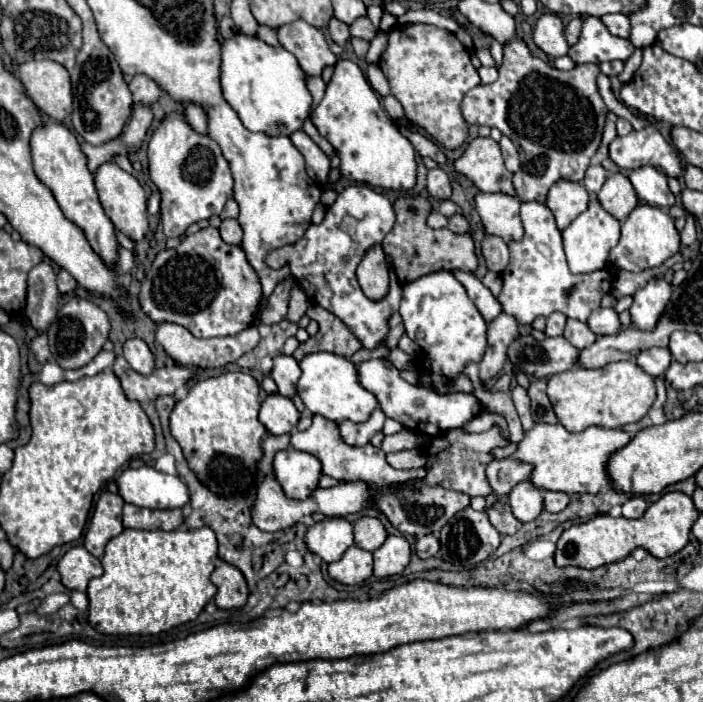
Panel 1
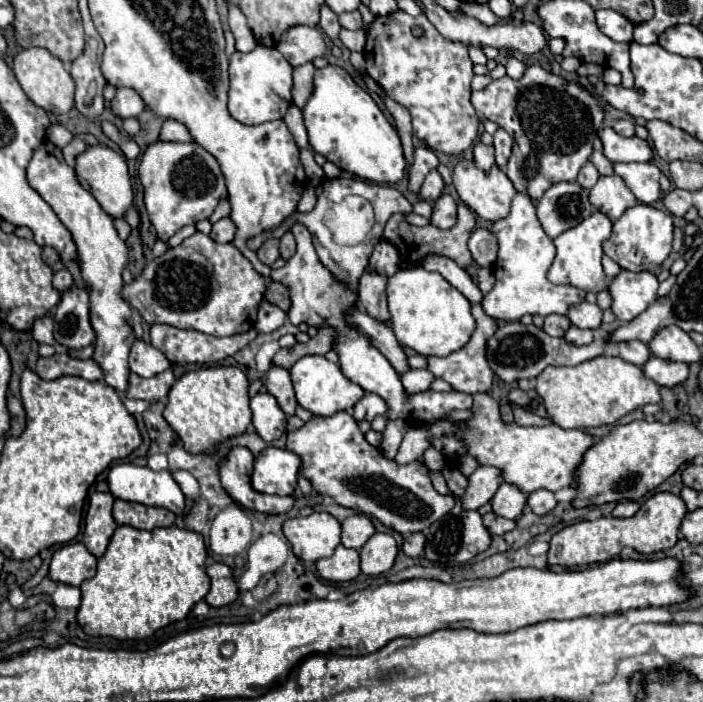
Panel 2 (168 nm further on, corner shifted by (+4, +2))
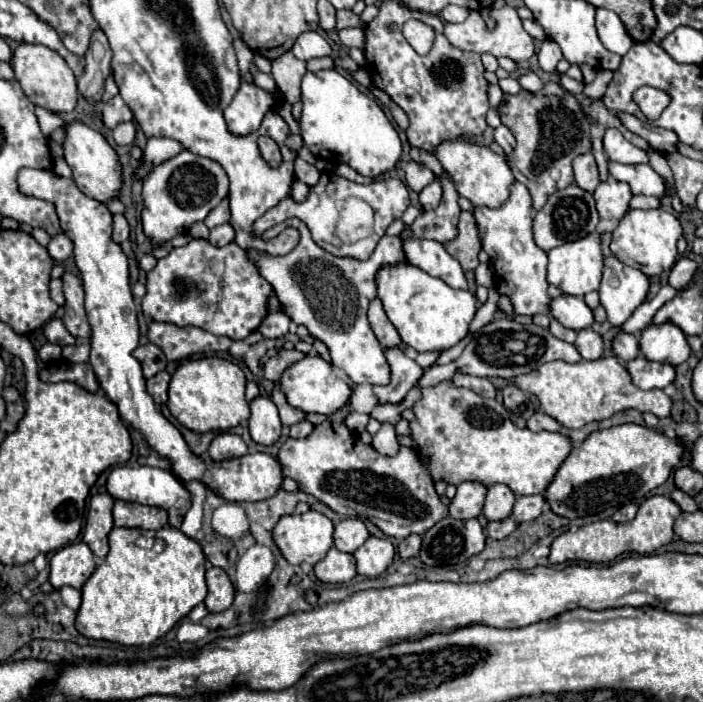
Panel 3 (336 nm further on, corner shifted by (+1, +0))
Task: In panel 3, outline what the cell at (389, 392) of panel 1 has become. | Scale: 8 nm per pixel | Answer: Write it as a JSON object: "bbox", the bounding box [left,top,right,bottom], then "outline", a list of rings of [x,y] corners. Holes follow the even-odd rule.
{"bbox":[247,219,405,385],"outline":[[[287,219],[273,229],[295,227],[301,233],[299,245],[283,257],[259,255],[257,251],[247,251],[251,261],[257,265],[259,273],[273,285],[285,313],[297,325],[305,325],[315,339],[321,339],[329,353],[331,363],[343,369],[353,383],[387,385],[391,381],[391,367],[385,359],[385,351],[373,335],[367,321],[367,305],[377,295],[377,271],[385,265],[405,263],[403,243],[399,237],[381,237],[373,255],[367,261],[341,259],[323,251],[313,239],[307,225],[299,219]]]}

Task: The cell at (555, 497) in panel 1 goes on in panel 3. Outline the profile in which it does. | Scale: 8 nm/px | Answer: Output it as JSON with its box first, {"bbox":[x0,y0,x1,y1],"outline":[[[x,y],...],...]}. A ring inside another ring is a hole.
{"bbox":[513,495,547,521],"outline":[[[529,495],[529,497],[517,497],[513,507],[513,519],[517,521],[533,521],[543,513],[543,507],[547,505],[547,499],[543,495]]]}

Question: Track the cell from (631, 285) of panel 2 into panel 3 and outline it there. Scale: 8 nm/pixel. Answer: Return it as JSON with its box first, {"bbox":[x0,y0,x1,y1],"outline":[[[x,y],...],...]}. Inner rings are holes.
{"bbox":[599,257,649,327],"outline":[[[605,257],[599,295],[601,305],[607,311],[607,321],[613,327],[623,325],[633,315],[633,311],[647,299],[649,287],[649,277],[643,275],[639,269],[627,267],[615,257]]]}

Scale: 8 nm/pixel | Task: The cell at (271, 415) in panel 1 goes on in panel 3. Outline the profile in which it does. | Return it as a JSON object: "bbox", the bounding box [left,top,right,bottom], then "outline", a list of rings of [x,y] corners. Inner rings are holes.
{"bbox":[249,397,283,445],"outline":[[[255,397],[249,407],[251,407],[249,433],[253,441],[261,445],[273,445],[281,437],[283,427],[275,403],[269,397]]]}

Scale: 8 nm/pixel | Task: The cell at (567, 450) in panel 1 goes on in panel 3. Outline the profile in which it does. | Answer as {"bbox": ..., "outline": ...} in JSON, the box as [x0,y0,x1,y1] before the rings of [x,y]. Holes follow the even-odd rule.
{"bbox":[411,381,573,497],"outline":[[[441,381],[435,387],[423,389],[421,401],[413,407],[413,413],[417,417],[415,423],[411,423],[413,439],[419,445],[419,455],[425,463],[429,463],[429,471],[433,481],[445,479],[447,483],[461,483],[461,481],[479,481],[483,485],[503,483],[507,485],[517,497],[521,495],[545,495],[547,485],[555,479],[555,473],[559,465],[567,459],[567,455],[573,449],[573,443],[563,433],[551,433],[551,431],[529,431],[515,427],[509,419],[507,409],[497,399],[485,399],[479,397],[471,389],[461,389],[451,385],[451,381]]]}

